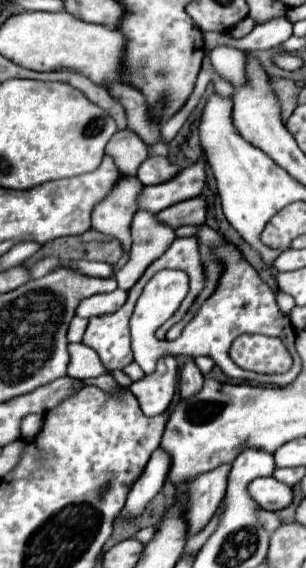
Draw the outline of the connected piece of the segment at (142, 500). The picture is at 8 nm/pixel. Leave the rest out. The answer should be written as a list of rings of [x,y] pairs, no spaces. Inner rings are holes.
[[[157,448],[151,454],[151,460],[147,462],[143,474],[133,484],[133,488],[131,488],[129,496],[127,496],[127,504],[125,504],[125,508],[121,512],[123,518],[135,518],[135,516],[139,516],[143,512],[147,502],[153,500],[153,496],[161,490],[169,468],[171,468],[171,454]]]

